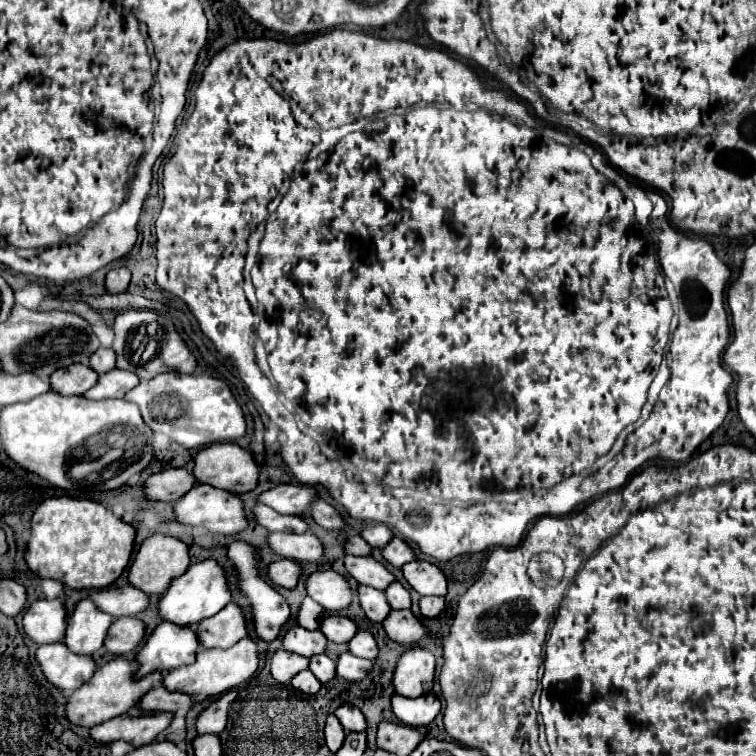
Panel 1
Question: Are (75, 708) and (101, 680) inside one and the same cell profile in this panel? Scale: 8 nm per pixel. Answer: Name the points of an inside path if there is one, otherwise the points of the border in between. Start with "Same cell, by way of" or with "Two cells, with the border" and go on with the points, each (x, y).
Same cell, by way of (95, 701)

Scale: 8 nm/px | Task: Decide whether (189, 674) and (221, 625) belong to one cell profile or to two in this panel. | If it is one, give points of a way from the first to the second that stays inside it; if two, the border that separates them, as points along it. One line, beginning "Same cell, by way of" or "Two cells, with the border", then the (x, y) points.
Two cells, with the border (200, 648), (229, 649), (230, 647), (236, 645), (236, 643), (238, 643), (240, 639), (243, 639), (247, 636)

